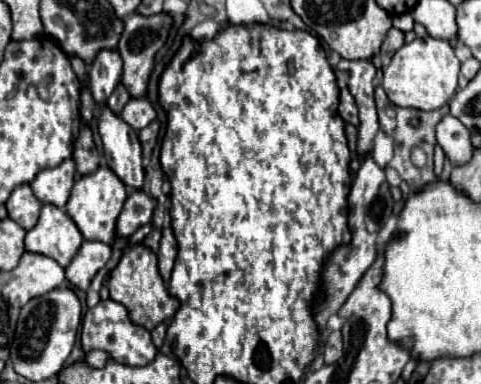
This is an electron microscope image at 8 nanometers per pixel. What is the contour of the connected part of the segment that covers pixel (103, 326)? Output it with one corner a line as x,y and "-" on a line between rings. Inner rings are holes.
112,299
100,301
96,307
86,311
86,315
82,317
80,343
82,343
84,353
92,349
104,349
116,363
124,363
132,367
142,367
142,365
152,363
158,353
158,349
152,345
150,331
146,331
142,325
132,325
128,317
128,309
124,309
124,305

